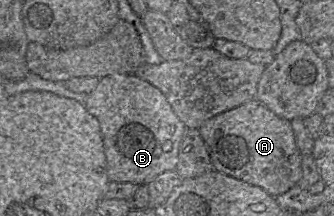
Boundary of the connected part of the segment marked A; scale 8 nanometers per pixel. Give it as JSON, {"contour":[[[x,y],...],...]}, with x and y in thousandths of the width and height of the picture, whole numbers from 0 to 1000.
{"contour":[[[754,458],[614,560],[596,616],[626,708],[635,787],[778,866],[817,912],[892,856],[901,736],[871,560],[832,542],[787,477]]]}

